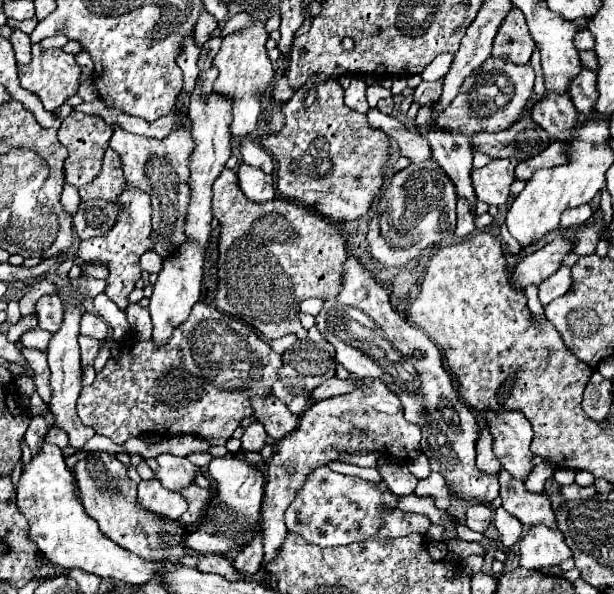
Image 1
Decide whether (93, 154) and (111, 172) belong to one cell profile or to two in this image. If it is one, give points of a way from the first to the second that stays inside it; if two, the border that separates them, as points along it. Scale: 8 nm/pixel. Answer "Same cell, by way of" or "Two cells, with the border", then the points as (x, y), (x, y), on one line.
Two cells, with the border (78, 189), (88, 184), (99, 174), (105, 152), (109, 147)

